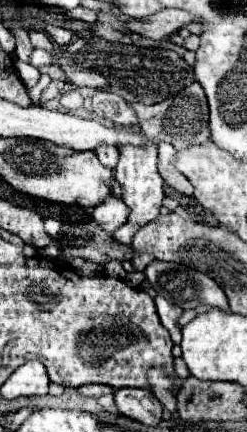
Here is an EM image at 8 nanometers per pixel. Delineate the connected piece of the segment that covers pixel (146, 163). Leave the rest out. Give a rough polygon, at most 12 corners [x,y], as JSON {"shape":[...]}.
{"shape":[[139,124],[145,146],[121,146],[115,178],[131,208],[113,232],[131,244],[137,228],[159,216],[165,194],[157,144]]}

